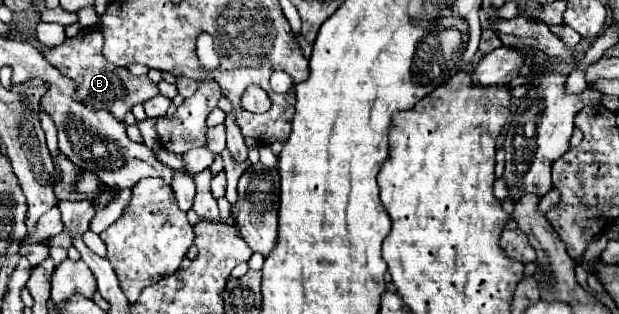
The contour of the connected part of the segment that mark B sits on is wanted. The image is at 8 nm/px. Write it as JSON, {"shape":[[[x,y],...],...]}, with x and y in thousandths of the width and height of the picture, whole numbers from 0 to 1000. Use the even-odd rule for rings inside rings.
{"shape":[[[136,96],[116,127],[103,127],[90,153],[74,153],[71,185],[94,217],[103,242],[116,248],[126,268],[126,306],[152,338],[181,357],[191,382],[200,382],[204,357],[213,350],[216,331],[236,325],[255,299],[255,274],[239,242],[213,242],[204,217],[178,204],[165,178],[165,102],[162,96]]]}

